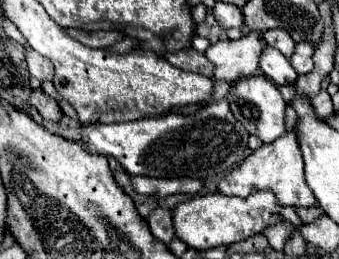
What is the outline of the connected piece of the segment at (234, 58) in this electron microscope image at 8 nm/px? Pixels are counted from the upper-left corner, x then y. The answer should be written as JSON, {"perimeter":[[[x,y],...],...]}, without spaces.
{"perimeter":[[[254,33],[240,37],[238,41],[218,41],[204,53],[214,65],[212,81],[238,83],[258,71],[258,57],[264,43]]]}

